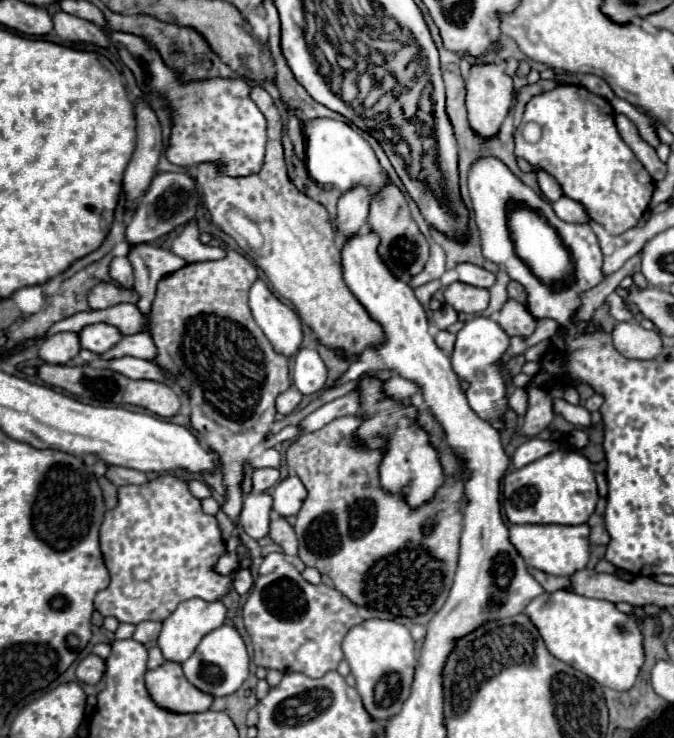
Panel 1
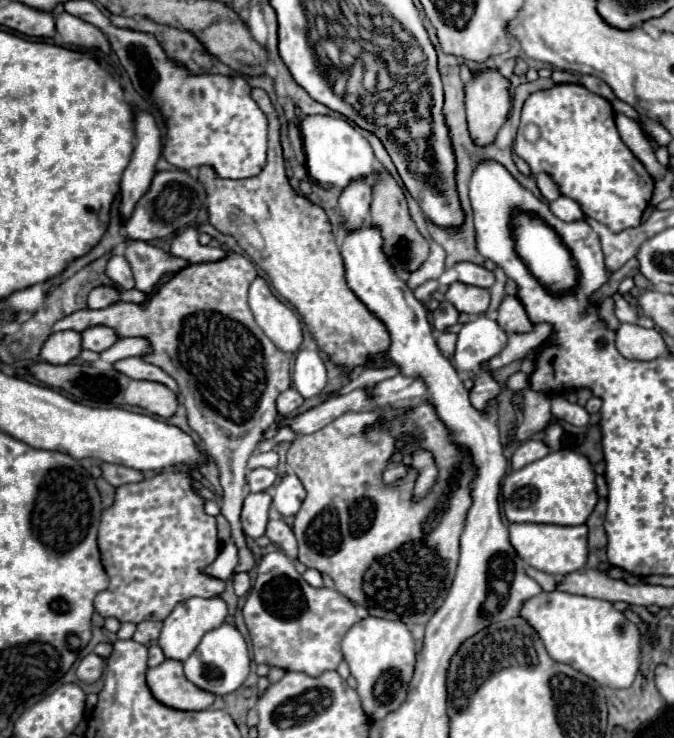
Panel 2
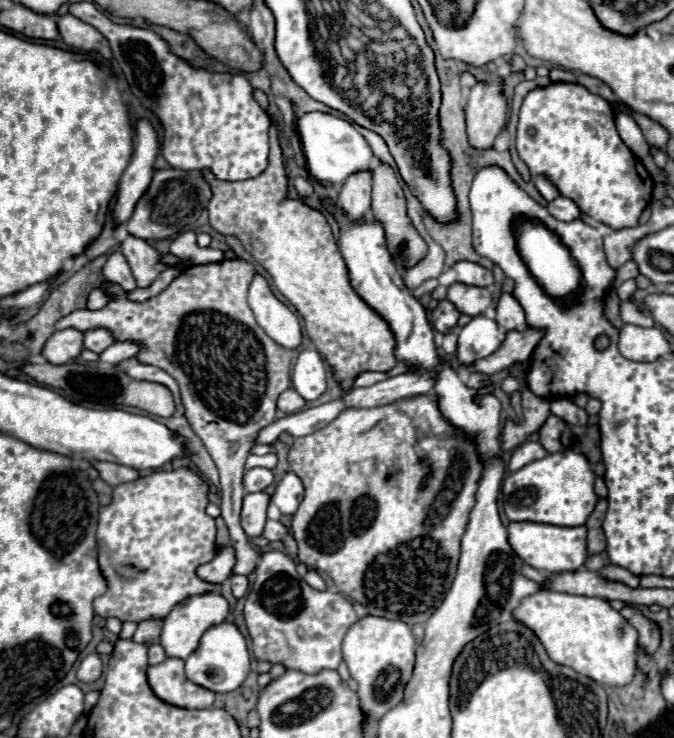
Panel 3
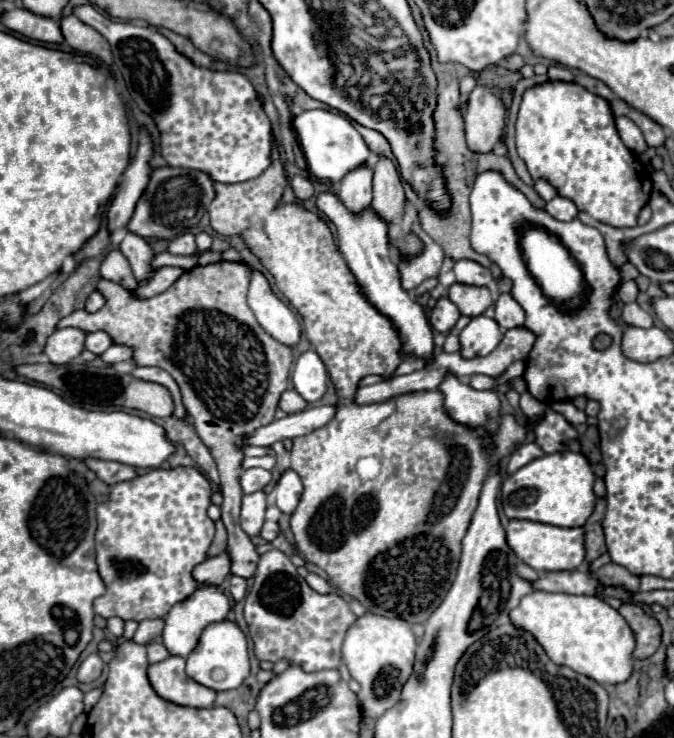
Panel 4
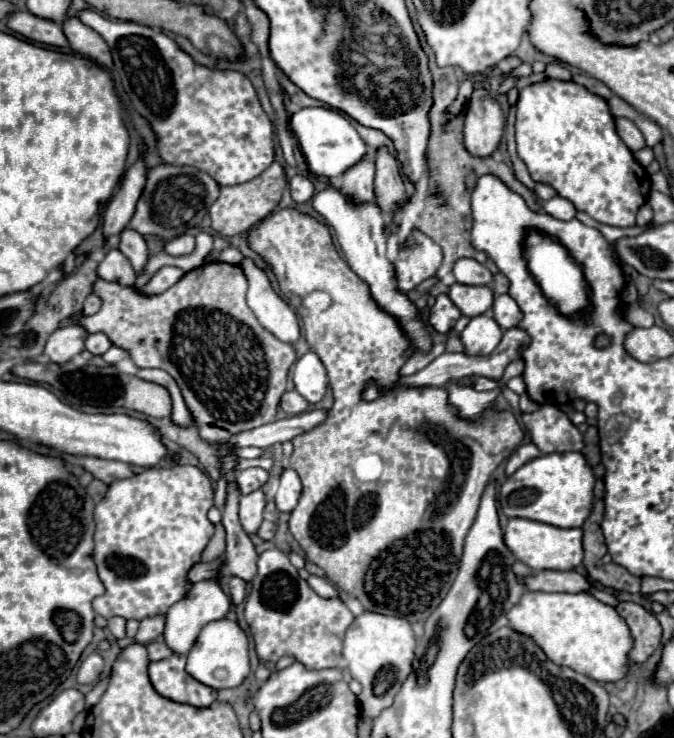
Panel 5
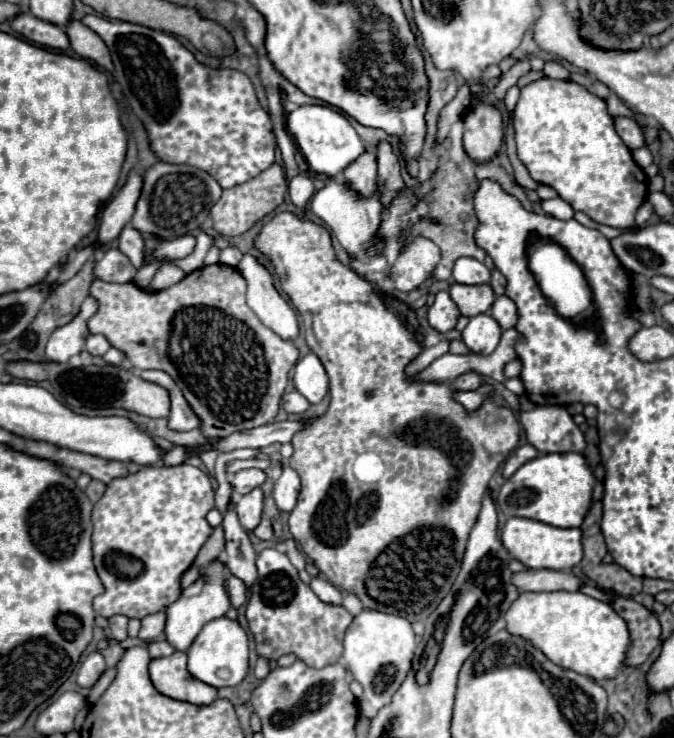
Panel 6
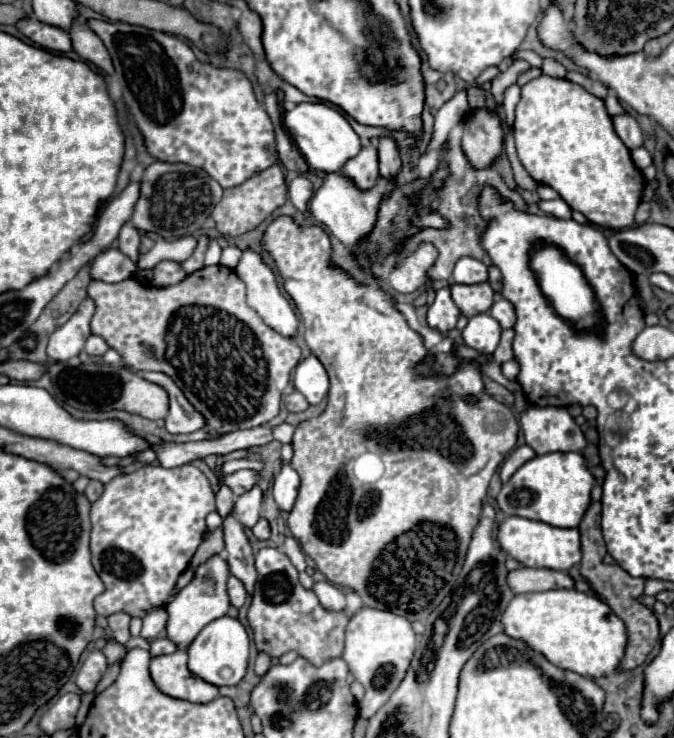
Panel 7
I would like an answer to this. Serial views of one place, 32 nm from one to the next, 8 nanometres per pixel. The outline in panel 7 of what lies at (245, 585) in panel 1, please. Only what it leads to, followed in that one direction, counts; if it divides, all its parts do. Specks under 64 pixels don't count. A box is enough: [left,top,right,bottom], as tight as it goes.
[228,576,246,608]

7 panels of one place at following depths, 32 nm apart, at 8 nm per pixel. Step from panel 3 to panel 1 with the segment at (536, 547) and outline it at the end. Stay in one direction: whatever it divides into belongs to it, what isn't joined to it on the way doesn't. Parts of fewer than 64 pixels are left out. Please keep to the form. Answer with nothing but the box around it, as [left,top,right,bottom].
[510,524,590,576]

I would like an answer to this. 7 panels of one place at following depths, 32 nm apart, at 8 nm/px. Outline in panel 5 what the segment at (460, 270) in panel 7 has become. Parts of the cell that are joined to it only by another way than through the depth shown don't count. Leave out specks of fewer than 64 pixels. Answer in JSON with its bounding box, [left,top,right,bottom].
[454,258,492,284]

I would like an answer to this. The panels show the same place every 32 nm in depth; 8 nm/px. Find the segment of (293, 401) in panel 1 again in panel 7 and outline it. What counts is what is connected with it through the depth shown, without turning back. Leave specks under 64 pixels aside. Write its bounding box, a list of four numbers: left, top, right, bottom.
[284,392,308,412]

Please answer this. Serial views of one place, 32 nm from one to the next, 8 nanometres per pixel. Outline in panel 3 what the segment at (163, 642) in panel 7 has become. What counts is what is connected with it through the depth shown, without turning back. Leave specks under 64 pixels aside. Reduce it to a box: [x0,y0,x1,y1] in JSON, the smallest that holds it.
[148,644,166,664]

